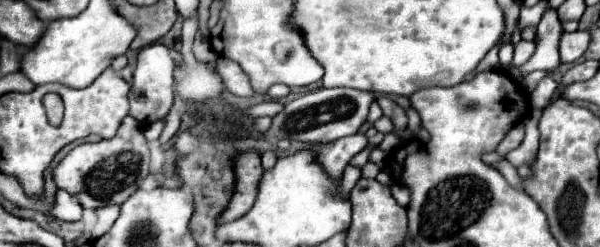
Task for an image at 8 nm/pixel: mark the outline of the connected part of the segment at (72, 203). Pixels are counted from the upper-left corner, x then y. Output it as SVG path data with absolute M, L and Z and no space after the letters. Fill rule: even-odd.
M58 190L50 214L58 220L76 222L82 218L82 206L78 204L78 200L72 194L66 194L66 190Z

